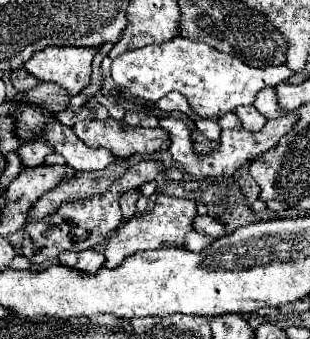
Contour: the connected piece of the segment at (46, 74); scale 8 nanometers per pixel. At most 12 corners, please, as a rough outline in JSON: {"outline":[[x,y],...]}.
{"outline":[[46,47],[24,69],[70,95],[91,81],[98,47]]}

